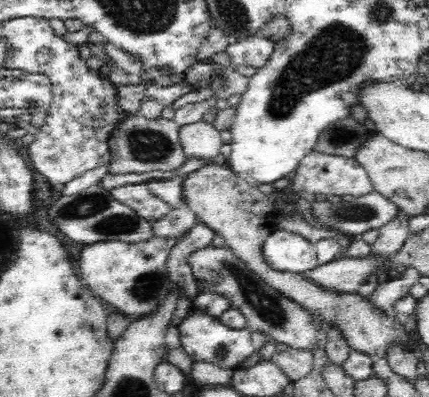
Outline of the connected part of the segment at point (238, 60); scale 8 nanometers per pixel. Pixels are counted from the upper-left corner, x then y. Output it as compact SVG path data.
M259 35L254 38L236 39L234 44L226 47L226 53L232 66L246 64L258 71L268 64L274 48L276 48L275 41Z

